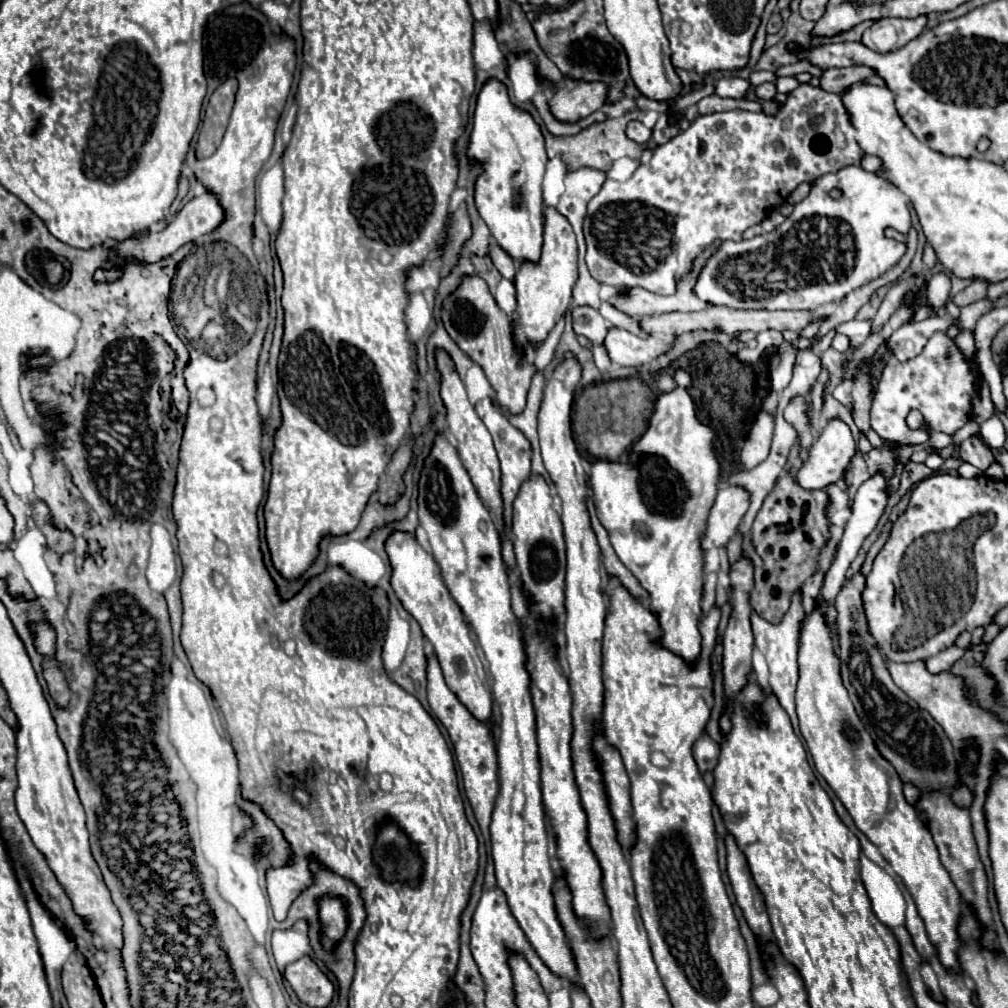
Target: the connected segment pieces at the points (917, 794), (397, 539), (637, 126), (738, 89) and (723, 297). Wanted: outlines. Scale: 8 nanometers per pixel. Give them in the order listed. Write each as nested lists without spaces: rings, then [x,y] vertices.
[[[905,784],[905,786],[903,786],[903,794],[905,794],[905,800],[907,800],[913,808],[917,808],[917,802],[919,802],[921,796],[923,796],[921,788],[917,788],[915,784]]]
[[[395,532],[387,540],[385,548],[387,548],[389,560],[393,566],[393,576],[391,576],[393,590],[395,590],[397,598],[401,600],[401,604],[405,606],[405,610],[419,622],[425,638],[433,644],[435,656],[443,668],[443,676],[447,680],[447,686],[451,688],[451,692],[455,692],[459,702],[479,722],[483,722],[491,730],[495,730],[497,722],[493,718],[493,694],[491,694],[491,686],[489,686],[487,676],[485,676],[483,662],[481,662],[477,646],[469,634],[469,628],[463,620],[461,608],[455,604],[455,600],[451,598],[449,590],[443,584],[443,580],[439,578],[437,564],[419,546],[415,536],[411,536],[411,534]]]
[[[633,120],[631,124],[627,124],[627,136],[637,144],[647,144],[651,140],[651,130],[645,128],[641,122]]]
[[[721,78],[715,82],[715,94],[721,98],[743,98],[749,88],[745,78]]]
[[[847,166],[833,174],[823,174],[825,192],[837,188],[841,198],[829,198],[827,194],[827,218],[821,216],[821,176],[811,184],[811,192],[805,200],[795,204],[795,210],[775,232],[755,236],[741,242],[723,242],[721,248],[709,258],[707,266],[699,274],[695,294],[709,304],[725,304],[729,308],[765,308],[765,310],[815,310],[823,304],[843,300],[855,288],[861,288],[887,270],[891,270],[907,252],[907,244],[885,236],[885,228],[893,228],[907,236],[911,228],[911,212],[907,196],[885,176],[871,174],[859,166]]]

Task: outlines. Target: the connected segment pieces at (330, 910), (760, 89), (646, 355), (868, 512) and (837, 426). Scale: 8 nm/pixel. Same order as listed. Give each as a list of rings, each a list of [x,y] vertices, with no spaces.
[[[323,896],[319,900],[319,916],[323,920],[323,934],[325,934],[325,946],[333,946],[347,928],[347,914],[345,914],[345,902],[341,898],[329,898]]]
[[[765,82],[765,84],[755,86],[755,96],[759,100],[771,100],[775,96],[775,84],[773,82]]]
[[[611,328],[605,338],[605,348],[609,352],[611,362],[619,366],[645,366],[657,360],[661,354],[667,354],[673,348],[673,340],[663,342],[657,336],[637,340],[637,336],[627,330]]]
[[[877,474],[877,476],[869,478],[867,482],[863,482],[863,484],[861,484],[861,488],[857,490],[855,500],[853,500],[853,506],[851,506],[851,518],[849,518],[849,522],[847,522],[847,528],[845,528],[843,540],[841,540],[839,550],[837,550],[837,556],[835,556],[835,560],[833,560],[833,564],[831,564],[829,572],[825,574],[825,580],[823,580],[823,588],[821,588],[821,596],[819,596],[819,600],[821,600],[819,610],[821,610],[821,614],[823,614],[825,622],[827,622],[827,626],[831,628],[831,632],[835,632],[835,620],[837,620],[835,598],[837,598],[839,590],[843,588],[845,572],[847,572],[849,564],[855,560],[855,556],[857,556],[857,552],[859,552],[859,548],[861,548],[863,540],[873,532],[873,528],[875,528],[877,520],[881,518],[881,514],[883,514],[885,506],[887,506],[887,480],[885,480],[883,476],[879,476],[879,474]]]
[[[831,418],[829,422],[825,422],[817,442],[811,448],[811,456],[803,462],[803,466],[797,474],[799,484],[803,488],[827,488],[831,484],[841,482],[845,478],[847,470],[851,468],[855,452],[857,452],[857,446],[855,446],[855,440],[851,436],[849,426],[841,418]]]

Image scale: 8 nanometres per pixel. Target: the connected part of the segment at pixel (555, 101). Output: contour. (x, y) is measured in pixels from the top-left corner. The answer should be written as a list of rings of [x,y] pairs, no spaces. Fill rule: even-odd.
[[[563,78],[561,96],[547,96],[549,110],[559,122],[577,122],[605,104],[607,88],[603,84],[583,84]]]

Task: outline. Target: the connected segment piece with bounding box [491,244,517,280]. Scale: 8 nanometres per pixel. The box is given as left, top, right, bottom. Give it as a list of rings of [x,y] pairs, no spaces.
[[[491,244],[491,260],[503,278],[509,278],[509,280],[515,278],[515,272],[517,272],[515,260],[511,260],[511,256],[507,256],[507,252],[503,252],[497,244]]]

